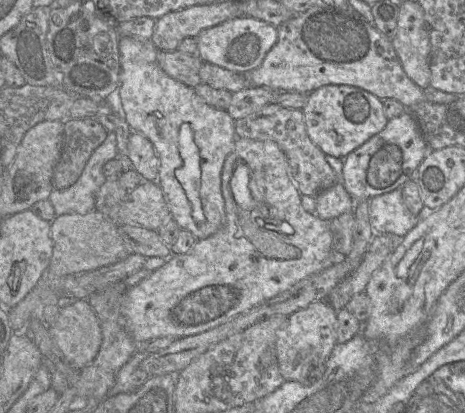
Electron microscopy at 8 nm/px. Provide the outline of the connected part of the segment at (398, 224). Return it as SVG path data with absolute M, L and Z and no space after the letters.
M401 187L369 200L369 219L375 234L389 234L401 239L416 226L419 218L404 205Z

